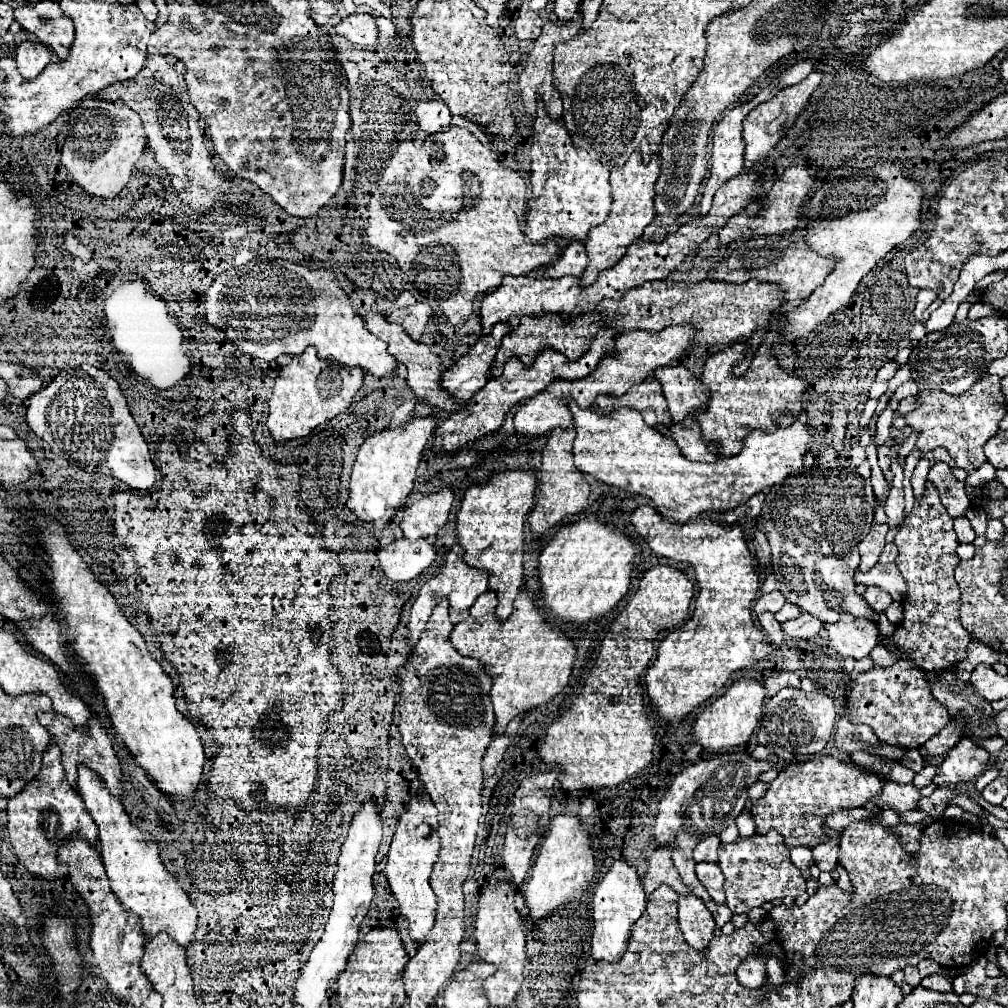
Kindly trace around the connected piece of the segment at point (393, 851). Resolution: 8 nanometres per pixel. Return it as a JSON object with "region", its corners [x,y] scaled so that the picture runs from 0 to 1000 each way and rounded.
{"region":[[[423,784],[411,788],[407,792],[407,796],[403,798],[401,808],[397,810],[397,815],[393,819],[393,825],[391,825],[391,831],[387,837],[387,845],[383,849],[383,863],[381,865],[385,871],[385,879],[395,893],[399,907],[407,915],[407,929],[415,937],[423,935],[423,929],[427,927],[427,923],[431,919],[431,893],[433,893],[433,889],[427,881],[425,871],[427,871],[427,865],[429,865],[431,855],[435,853],[435,845],[437,845],[434,809],[434,803],[427,790],[423,788]]]}

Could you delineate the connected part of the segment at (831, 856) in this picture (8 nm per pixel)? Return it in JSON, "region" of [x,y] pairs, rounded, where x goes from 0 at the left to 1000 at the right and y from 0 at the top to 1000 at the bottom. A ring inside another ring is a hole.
{"region":[[[819,817],[816,818],[816,822],[824,833],[815,835],[815,837],[810,839],[806,845],[808,845],[808,851],[810,851],[810,859],[812,859],[813,863],[823,865],[823,863],[829,859],[829,855],[831,855],[831,834],[834,826],[823,823]]]}

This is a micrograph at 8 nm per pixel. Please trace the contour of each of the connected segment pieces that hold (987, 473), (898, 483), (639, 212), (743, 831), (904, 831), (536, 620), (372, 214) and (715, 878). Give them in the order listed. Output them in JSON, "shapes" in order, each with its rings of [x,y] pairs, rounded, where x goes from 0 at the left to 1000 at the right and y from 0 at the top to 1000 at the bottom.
{"shapes":[[[[976,458],[970,466],[964,467],[958,474],[960,480],[966,480],[969,475],[969,482],[972,482],[978,478],[986,476],[988,474],[988,466],[981,458]]],[[[887,458],[885,460],[885,484],[881,490],[881,496],[877,498],[877,508],[879,508],[879,520],[883,524],[889,524],[897,516],[897,488],[895,488],[895,460]]],[[[629,151],[619,167],[611,167],[605,171],[605,185],[607,185],[607,208],[599,222],[587,226],[583,238],[581,238],[581,252],[583,252],[583,264],[581,270],[575,274],[575,284],[589,282],[591,274],[609,264],[629,238],[633,238],[639,230],[639,226],[649,218],[649,181],[655,175],[655,157],[649,153],[649,157],[639,163],[637,155]]],[[[736,806],[736,808],[730,812],[730,817],[732,817],[732,823],[734,823],[734,829],[736,829],[736,831],[746,829],[746,827],[750,825],[748,813],[746,813],[746,808],[744,808],[744,806]]],[[[889,817],[883,819],[885,827],[889,827],[895,833],[895,841],[903,845],[905,849],[911,845],[911,831],[915,829],[915,819],[911,817]]],[[[522,581],[516,583],[508,611],[502,615],[492,613],[492,591],[488,585],[478,589],[466,603],[466,613],[452,619],[448,625],[448,641],[466,653],[480,657],[482,667],[488,671],[488,698],[492,706],[492,722],[500,726],[504,716],[514,706],[528,704],[548,694],[562,679],[569,661],[571,643],[567,635],[554,623],[542,617],[540,607],[530,599]]],[[[444,125],[421,139],[415,133],[401,133],[391,139],[391,159],[383,167],[383,183],[363,192],[367,196],[363,204],[365,242],[375,250],[387,252],[417,288],[429,286],[435,302],[437,288],[446,288],[446,282],[452,282],[452,270],[458,270],[458,290],[476,298],[484,288],[494,286],[500,274],[523,273],[556,254],[556,246],[550,240],[536,240],[532,232],[522,227],[520,236],[516,218],[522,208],[522,190],[520,177],[504,169],[496,159],[490,159],[486,149],[464,127]]],[[[704,855],[690,857],[690,869],[710,897],[720,897],[720,887],[718,887],[718,879],[716,879],[718,869],[716,869],[716,863],[712,861],[712,857],[704,857]]]]}

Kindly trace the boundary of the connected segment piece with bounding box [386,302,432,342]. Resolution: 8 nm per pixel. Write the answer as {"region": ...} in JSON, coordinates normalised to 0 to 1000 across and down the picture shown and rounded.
{"region":[[[415,300],[415,302],[409,302],[405,306],[399,306],[399,308],[389,308],[383,313],[383,317],[397,321],[403,327],[403,331],[411,339],[415,339],[419,329],[421,329],[423,319],[427,317],[427,313],[429,313],[429,306],[423,300]]]}

